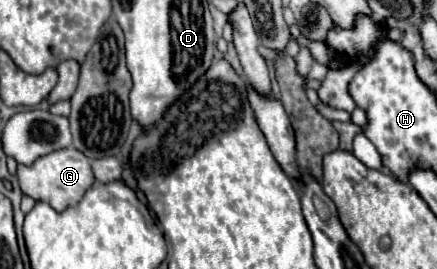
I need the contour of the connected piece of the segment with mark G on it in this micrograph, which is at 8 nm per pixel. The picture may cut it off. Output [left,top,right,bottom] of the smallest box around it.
[18,146,96,212]

